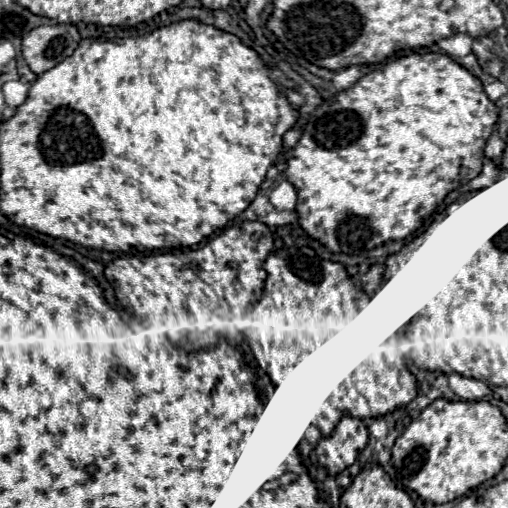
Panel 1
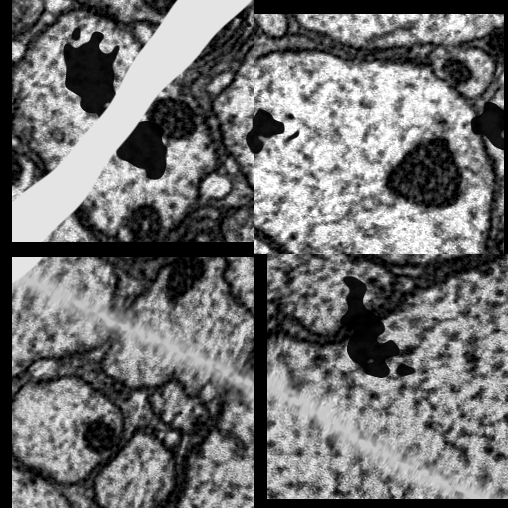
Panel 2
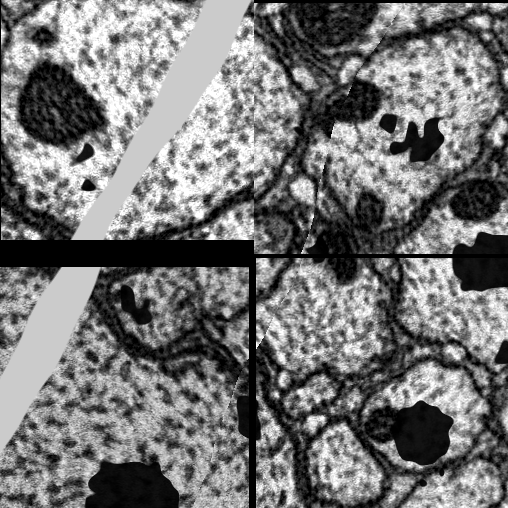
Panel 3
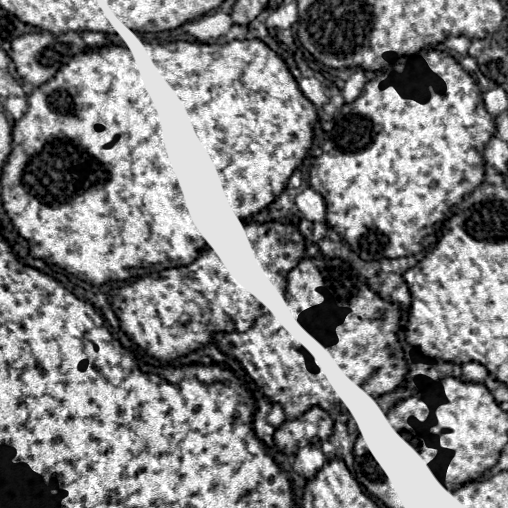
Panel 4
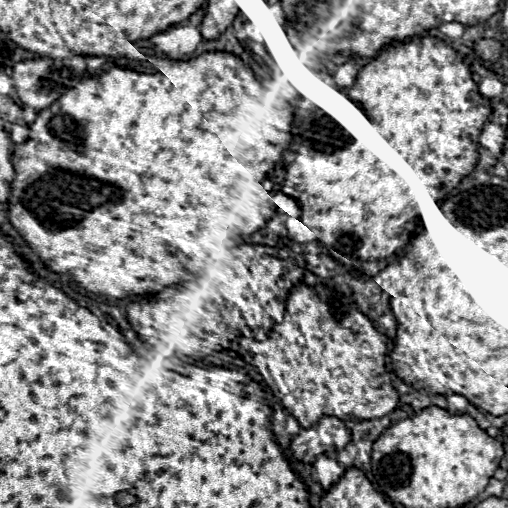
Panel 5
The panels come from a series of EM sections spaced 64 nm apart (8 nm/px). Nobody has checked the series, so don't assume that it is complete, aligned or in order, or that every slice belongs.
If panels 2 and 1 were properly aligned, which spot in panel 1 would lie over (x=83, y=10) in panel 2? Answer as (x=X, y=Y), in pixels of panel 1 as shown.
(x=427, y=55)

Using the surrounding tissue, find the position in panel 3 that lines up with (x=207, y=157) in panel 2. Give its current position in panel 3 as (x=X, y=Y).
(x=310, y=153)

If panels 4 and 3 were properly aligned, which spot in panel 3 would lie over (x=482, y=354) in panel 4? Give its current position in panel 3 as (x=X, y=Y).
(x=463, y=337)

